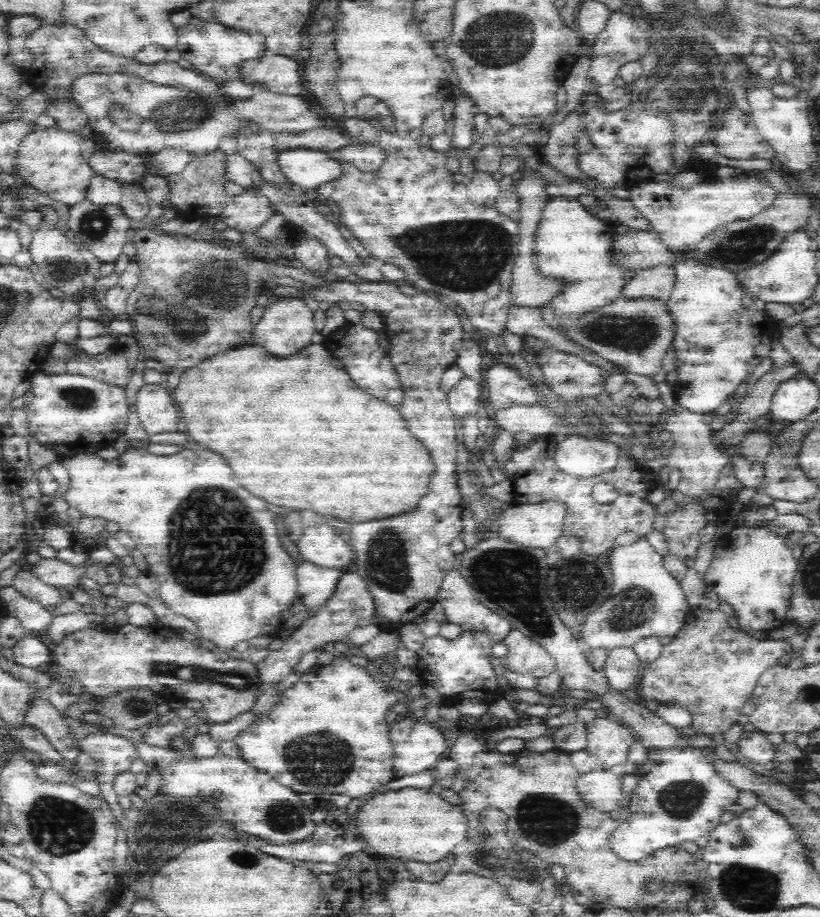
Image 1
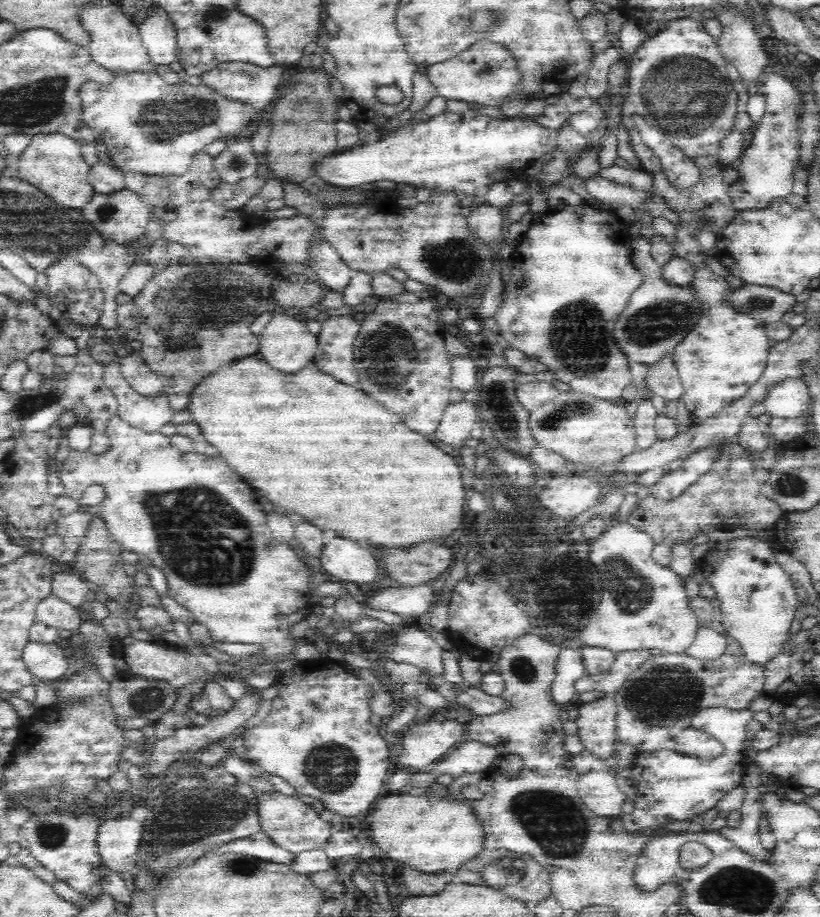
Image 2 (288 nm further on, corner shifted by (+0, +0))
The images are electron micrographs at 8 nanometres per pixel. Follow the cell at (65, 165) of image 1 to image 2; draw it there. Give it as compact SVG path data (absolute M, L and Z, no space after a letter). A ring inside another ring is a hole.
M36 134L28 148L18 158L18 178L38 188L44 196L60 206L82 210L94 196L92 184L88 182L92 166L84 160L82 144L66 134Z

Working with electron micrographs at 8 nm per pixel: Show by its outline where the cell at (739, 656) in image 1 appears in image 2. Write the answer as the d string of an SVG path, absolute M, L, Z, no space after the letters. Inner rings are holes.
M694 596L690 606L700 622L700 628L712 628L726 636L726 650L716 660L698 660L686 652L654 654L624 682L616 694L612 694L618 706L618 742L632 744L638 748L638 752L670 748L678 754L700 754L702 758L716 758L724 752L724 746L722 742L700 742L700 730L694 730L692 726L698 710L748 710L756 698L764 696L766 666L746 660L740 642L724 628L722 608L714 608L712 600L704 596Z

